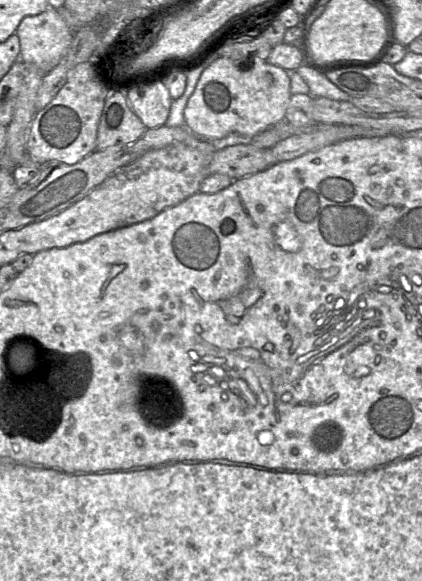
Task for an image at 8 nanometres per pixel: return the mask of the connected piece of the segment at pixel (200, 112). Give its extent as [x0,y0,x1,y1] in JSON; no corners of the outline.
[184,56,291,139]

